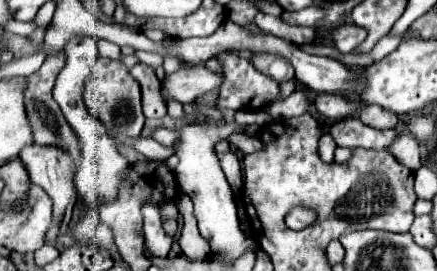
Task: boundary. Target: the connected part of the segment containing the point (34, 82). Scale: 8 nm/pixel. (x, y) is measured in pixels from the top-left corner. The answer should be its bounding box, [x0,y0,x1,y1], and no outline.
[23,53,81,159]

